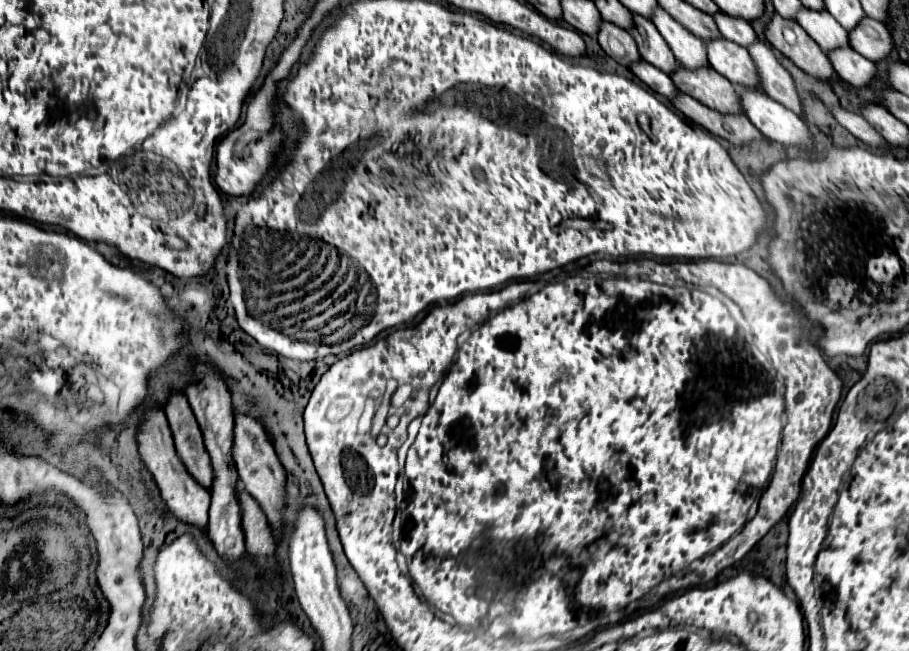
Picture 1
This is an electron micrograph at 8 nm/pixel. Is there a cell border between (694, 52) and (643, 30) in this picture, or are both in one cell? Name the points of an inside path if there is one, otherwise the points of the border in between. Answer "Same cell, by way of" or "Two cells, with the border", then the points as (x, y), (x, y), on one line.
Two cells, with the border (652, 21), (681, 65)

